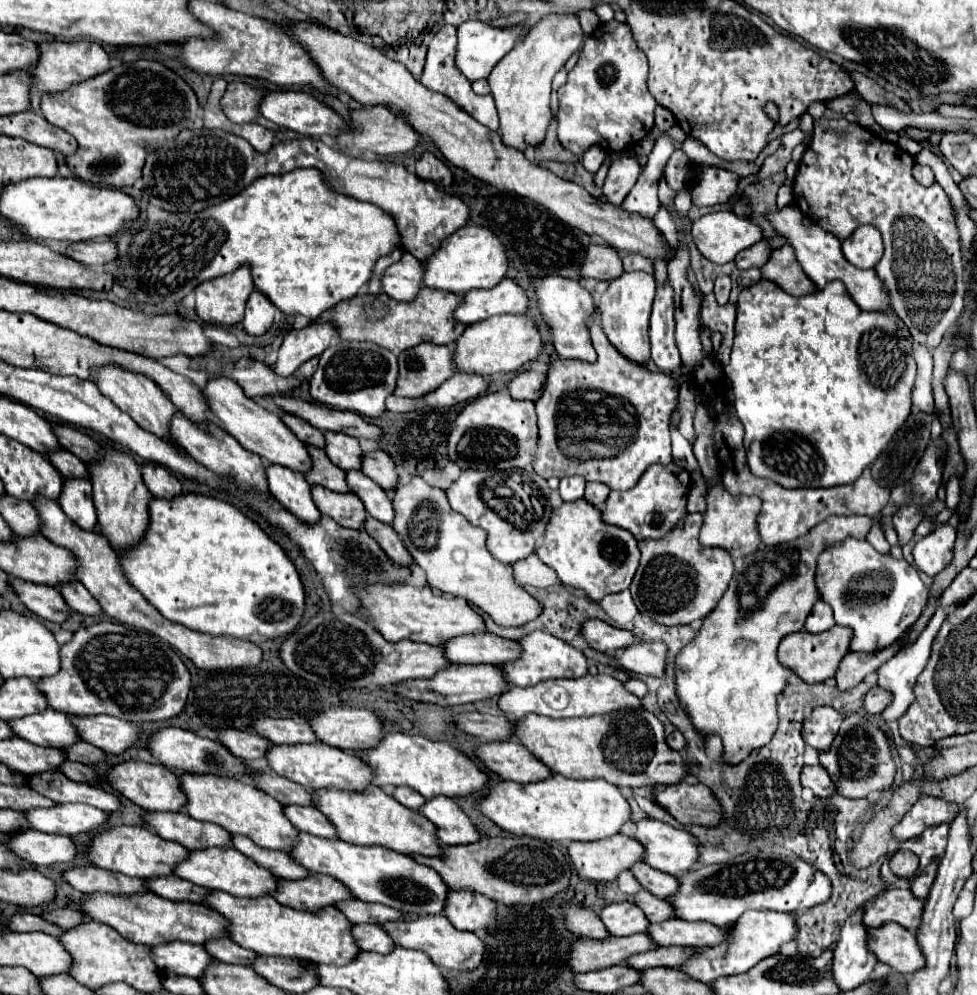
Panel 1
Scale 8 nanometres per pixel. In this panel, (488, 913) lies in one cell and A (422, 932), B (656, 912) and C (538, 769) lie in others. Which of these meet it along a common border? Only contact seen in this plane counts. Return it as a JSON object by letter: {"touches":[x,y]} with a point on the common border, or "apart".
{"A":{"touches":[454,925]},"B":"apart","C":"apart"}

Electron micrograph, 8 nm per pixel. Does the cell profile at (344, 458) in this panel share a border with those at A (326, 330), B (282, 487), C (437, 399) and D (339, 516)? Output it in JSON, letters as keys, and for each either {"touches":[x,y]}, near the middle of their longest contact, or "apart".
{"A":"apart","B":"apart","C":"apart","D":"apart"}

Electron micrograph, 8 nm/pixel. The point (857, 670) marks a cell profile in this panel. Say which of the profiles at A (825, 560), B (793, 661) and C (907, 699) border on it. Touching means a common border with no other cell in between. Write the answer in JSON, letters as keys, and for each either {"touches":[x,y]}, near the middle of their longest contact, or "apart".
{"A":{"touches":[874,652]},"B":{"touches":[838,665]},"C":{"touches":[886,661]}}

